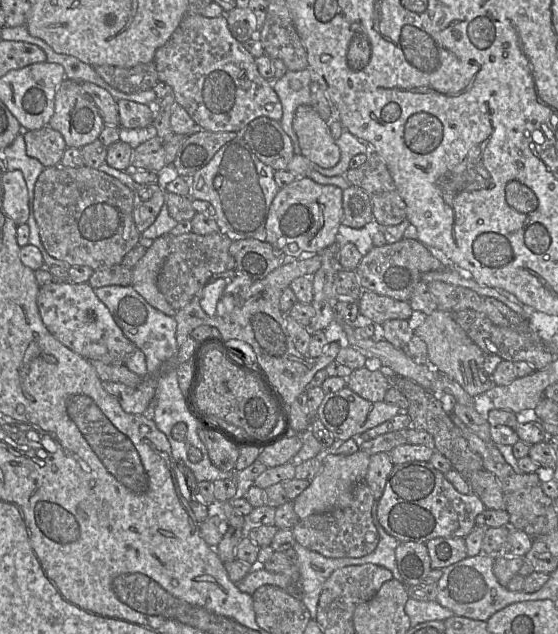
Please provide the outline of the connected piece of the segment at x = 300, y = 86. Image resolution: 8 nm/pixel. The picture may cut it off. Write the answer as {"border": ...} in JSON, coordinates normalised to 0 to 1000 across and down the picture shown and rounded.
{"border":[[[547,109],[516,110],[504,123],[486,129],[507,170],[505,188],[500,192],[527,226],[530,240],[534,240],[534,219],[523,200],[523,191],[536,167],[559,167],[556,144],[559,126],[561,117],[556,115],[554,109]]]}

